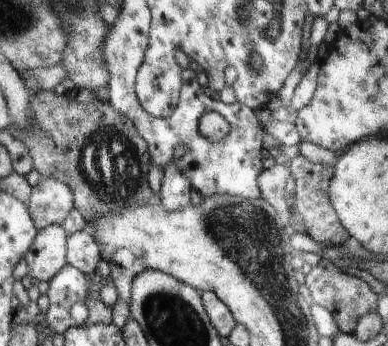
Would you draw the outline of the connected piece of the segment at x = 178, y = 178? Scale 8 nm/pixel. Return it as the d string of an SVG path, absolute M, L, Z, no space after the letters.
M177 163L172 166L165 167L163 170L163 183L160 194L162 195L161 204L165 211L179 211L191 205L192 187L189 181Z

